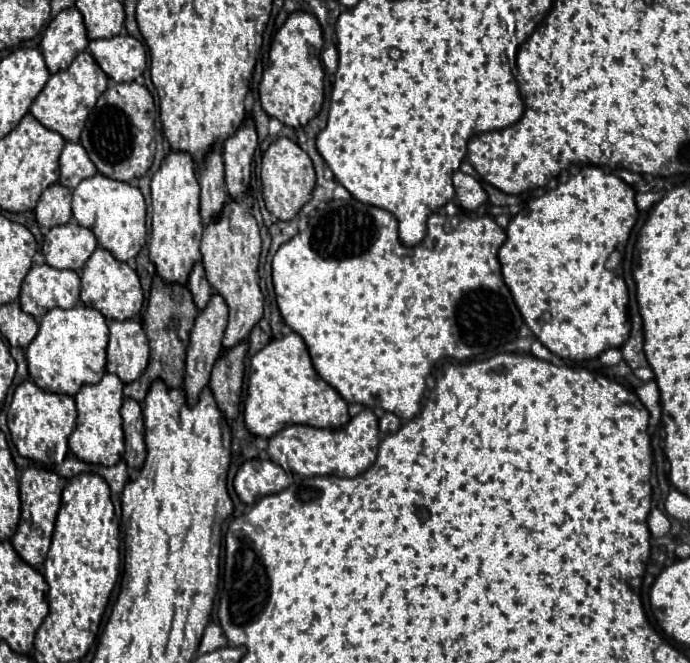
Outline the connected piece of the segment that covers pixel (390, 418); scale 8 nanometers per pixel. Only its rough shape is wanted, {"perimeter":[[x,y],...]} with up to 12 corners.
{"perimeter":[[385,413],[379,419],[383,435],[395,433],[401,419],[395,413]]}

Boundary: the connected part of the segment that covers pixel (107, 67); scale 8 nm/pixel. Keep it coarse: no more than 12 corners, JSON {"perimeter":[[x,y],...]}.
{"perimeter":[[131,35],[89,41],[89,51],[115,83],[147,67]]}

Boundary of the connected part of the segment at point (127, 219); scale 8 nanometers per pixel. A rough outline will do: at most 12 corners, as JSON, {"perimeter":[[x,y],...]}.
{"perimeter":[[101,173],[72,192],[72,215],[119,261],[147,239],[141,191]]}

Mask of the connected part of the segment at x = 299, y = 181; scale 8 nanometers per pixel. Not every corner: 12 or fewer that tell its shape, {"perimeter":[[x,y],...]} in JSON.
{"perimeter":[[291,139],[263,153],[261,191],[267,211],[297,217],[311,199],[315,169]]}

